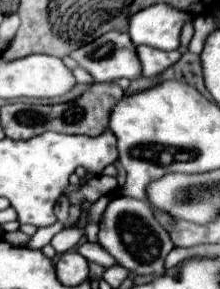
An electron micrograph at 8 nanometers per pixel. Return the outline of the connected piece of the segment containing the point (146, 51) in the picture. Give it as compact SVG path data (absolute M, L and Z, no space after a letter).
M137 46L137 54L143 64L143 76L147 76L147 78L159 76L163 70L167 70L181 58L179 50L163 52L163 50L157 50L151 46Z

